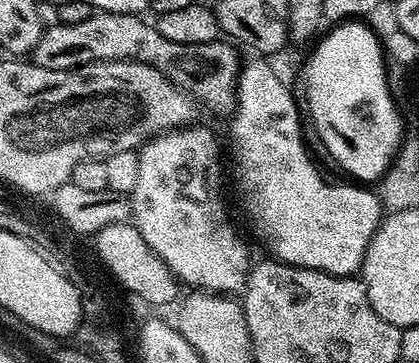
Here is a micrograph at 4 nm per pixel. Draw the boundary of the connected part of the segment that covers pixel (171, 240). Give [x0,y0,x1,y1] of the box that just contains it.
[129,125,252,297]

